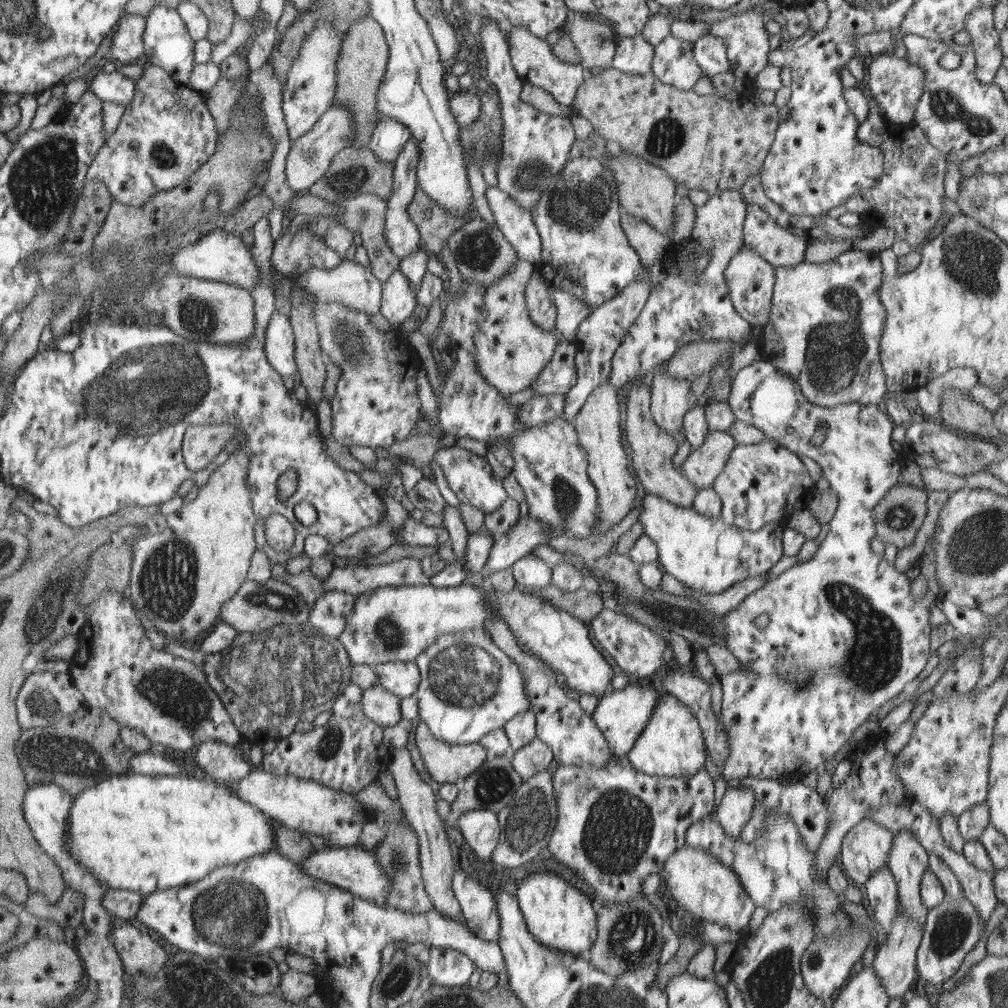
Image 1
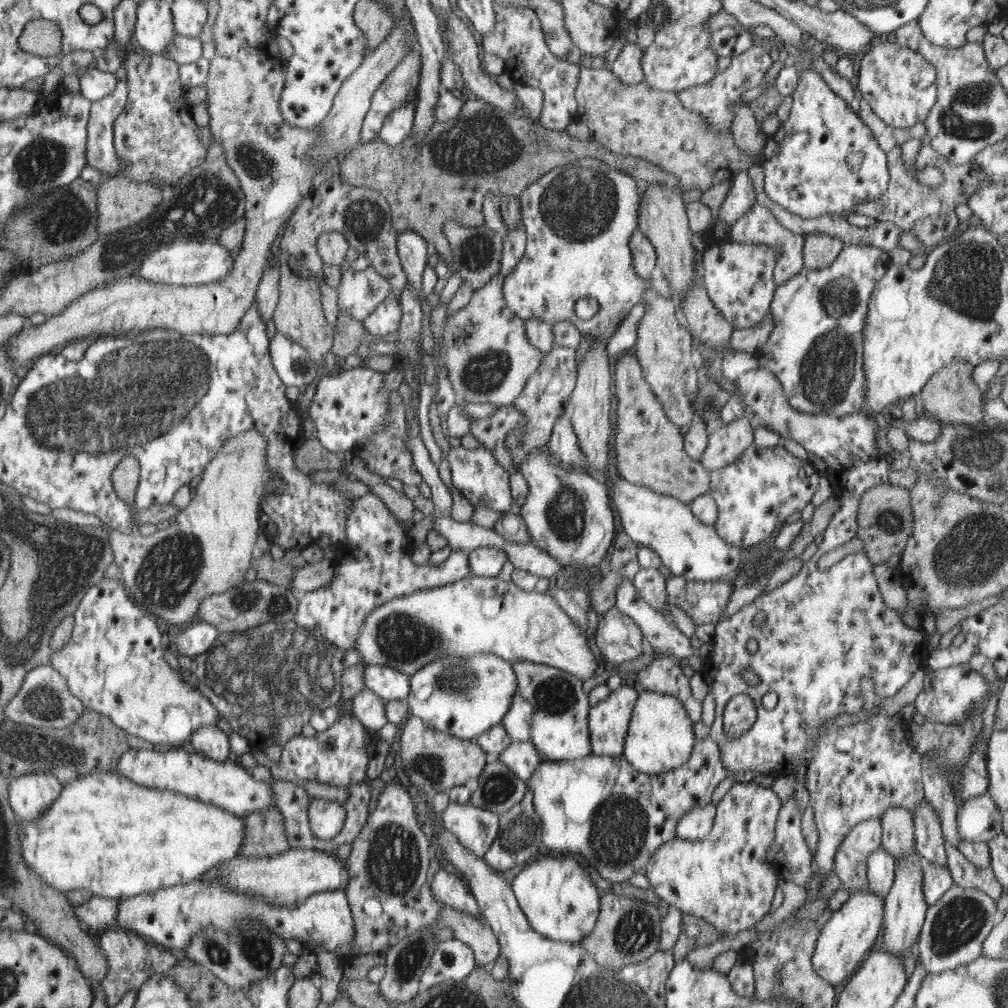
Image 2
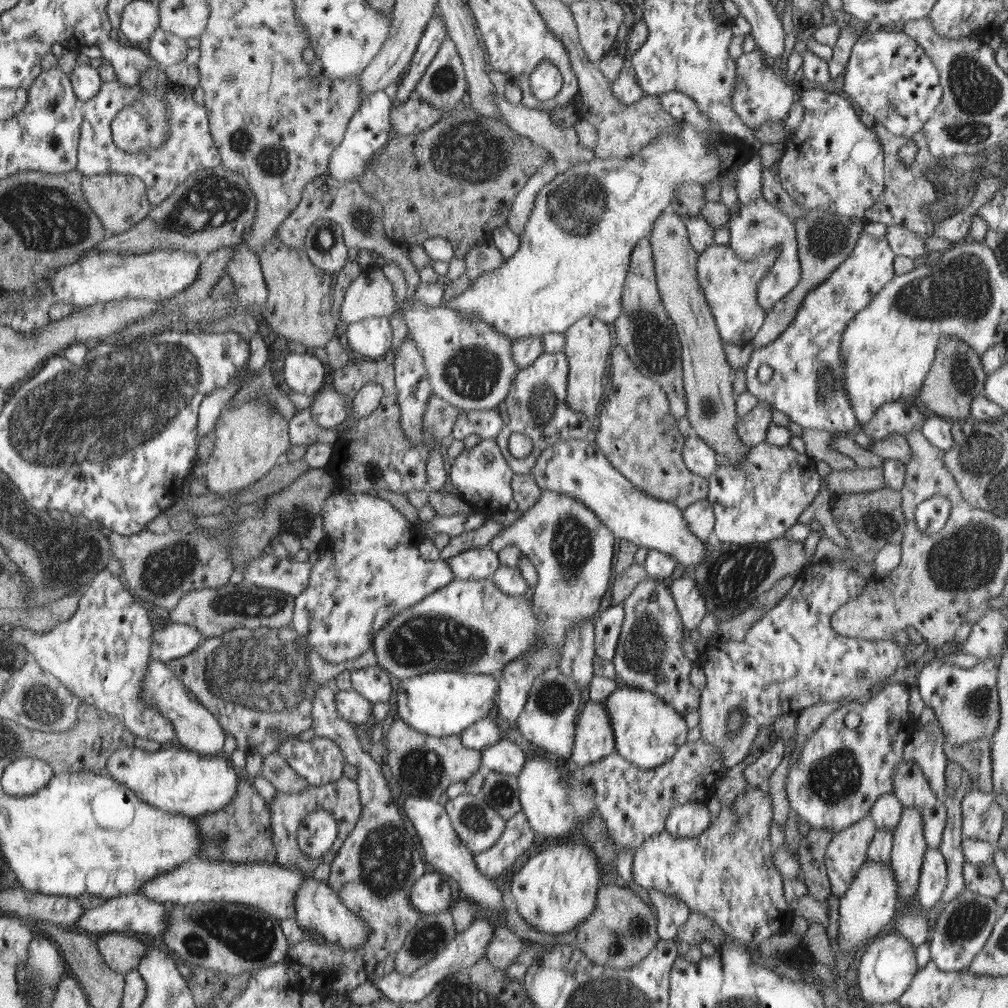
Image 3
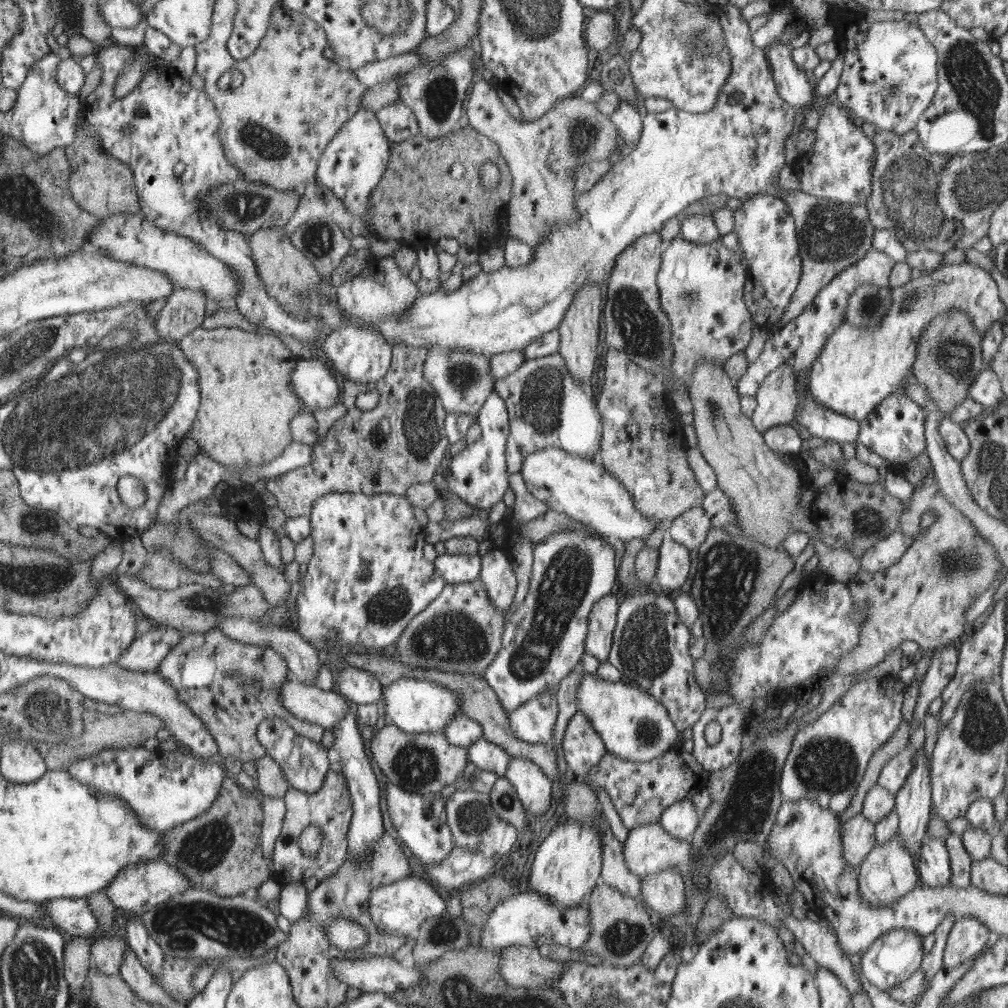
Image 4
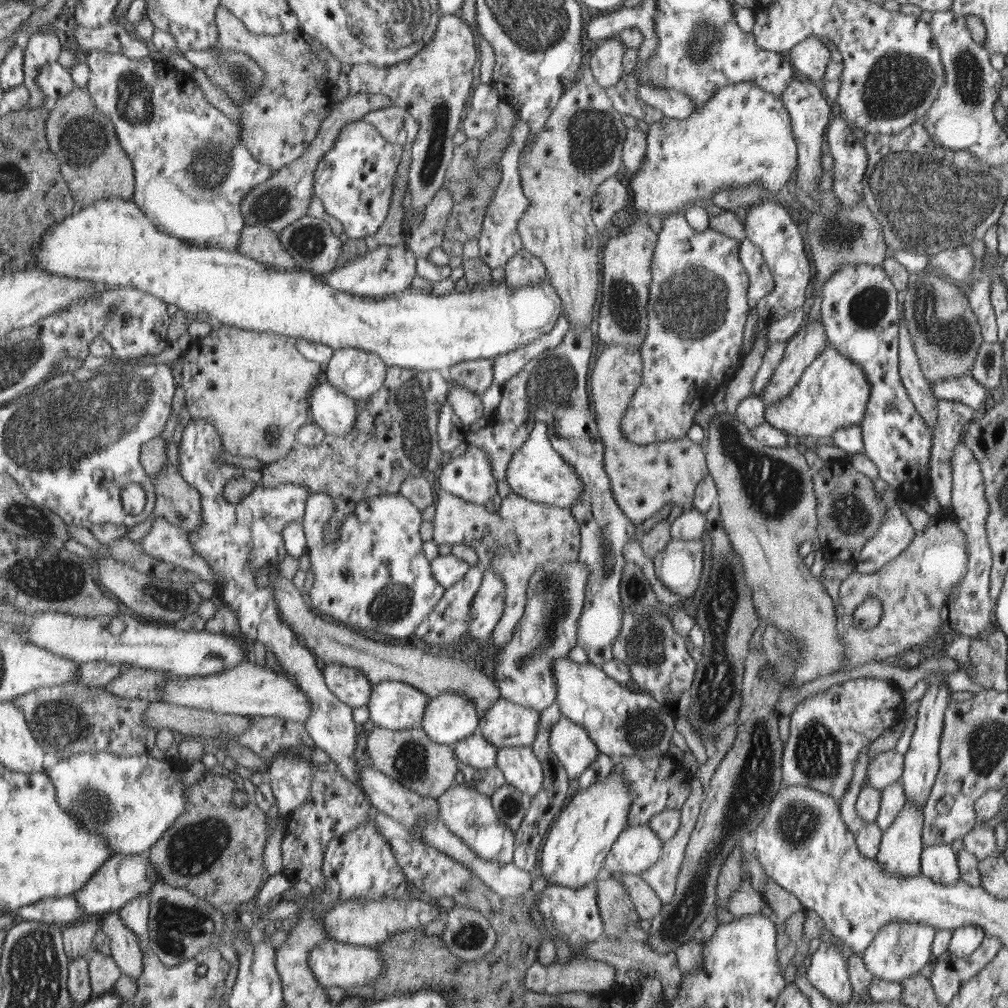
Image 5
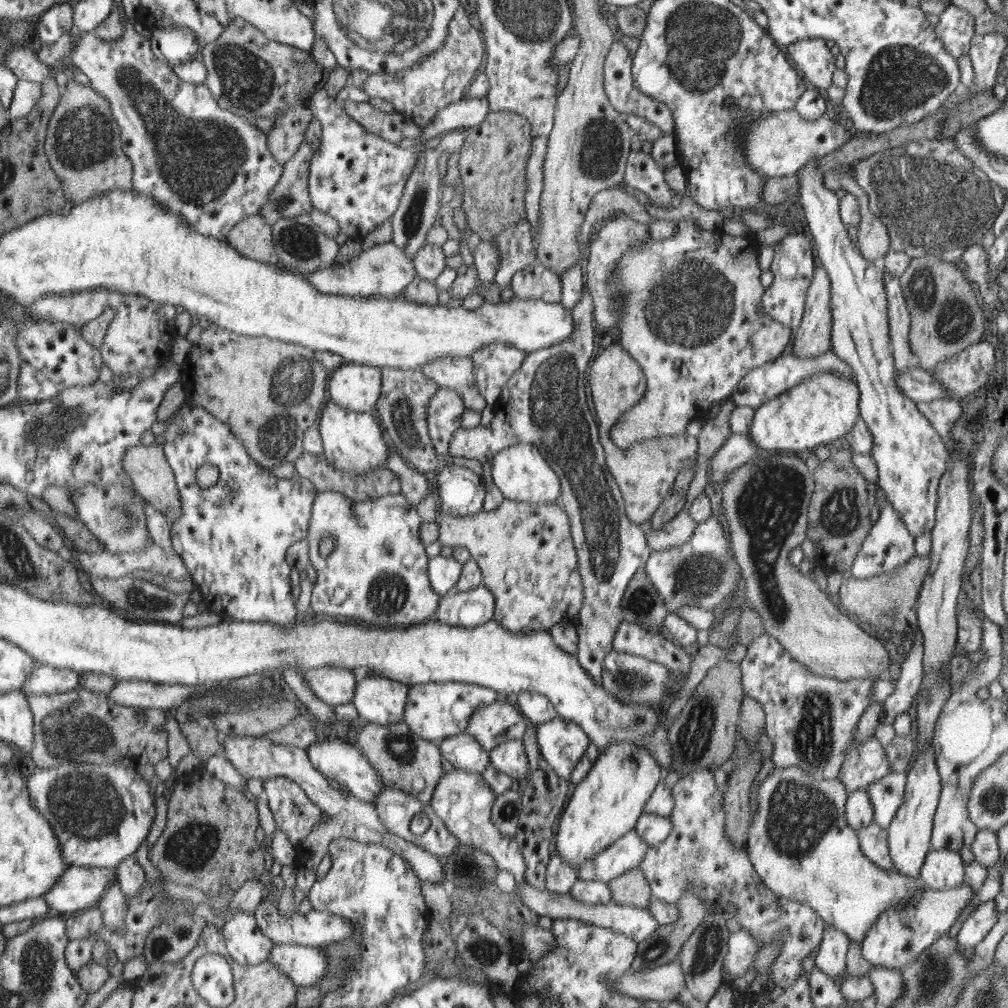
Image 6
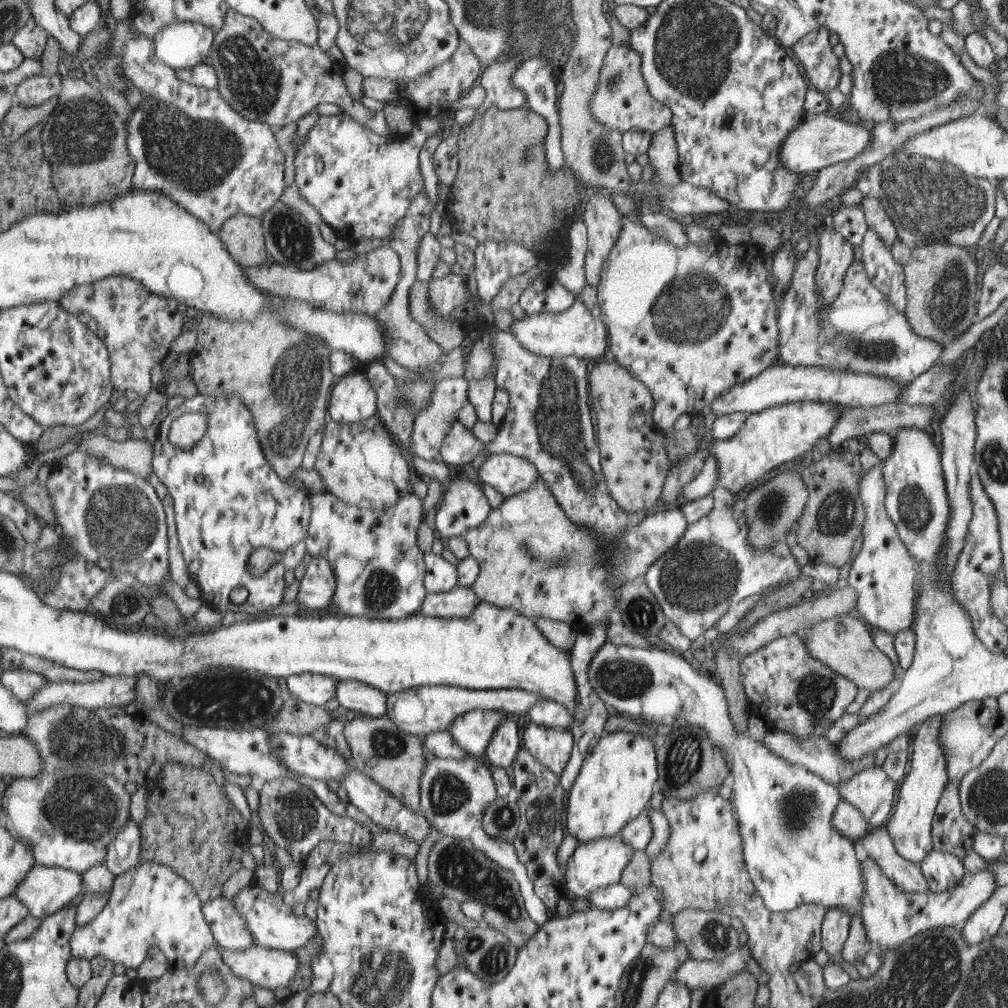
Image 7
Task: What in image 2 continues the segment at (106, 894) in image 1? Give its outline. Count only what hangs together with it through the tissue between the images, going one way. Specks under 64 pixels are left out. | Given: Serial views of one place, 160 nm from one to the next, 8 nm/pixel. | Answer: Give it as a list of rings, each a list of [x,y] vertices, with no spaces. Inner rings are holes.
[[[95,895],[81,905],[72,905],[75,916],[80,922],[86,922],[93,930],[102,930],[114,926],[116,913],[119,912],[120,898]]]

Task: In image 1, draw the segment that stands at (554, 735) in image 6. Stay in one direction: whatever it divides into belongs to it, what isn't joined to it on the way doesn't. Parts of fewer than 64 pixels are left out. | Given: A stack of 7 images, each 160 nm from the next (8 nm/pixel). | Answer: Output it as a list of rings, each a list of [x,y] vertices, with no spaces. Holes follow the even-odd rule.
[[[633,679],[624,690],[611,690],[600,698],[592,712],[593,721],[602,731],[611,752],[617,756],[625,757],[634,746],[639,734],[644,730],[659,696],[662,696],[649,684],[650,681]]]

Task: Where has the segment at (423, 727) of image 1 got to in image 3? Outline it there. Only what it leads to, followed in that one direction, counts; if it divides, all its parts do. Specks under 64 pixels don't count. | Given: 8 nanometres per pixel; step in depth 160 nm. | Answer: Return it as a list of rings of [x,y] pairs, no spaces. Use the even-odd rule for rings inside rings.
[[[397,718],[390,726],[382,746],[386,746],[386,758],[394,780],[410,797],[436,799],[450,785],[472,777],[481,765],[481,751],[467,747],[459,735],[437,737],[424,734]]]

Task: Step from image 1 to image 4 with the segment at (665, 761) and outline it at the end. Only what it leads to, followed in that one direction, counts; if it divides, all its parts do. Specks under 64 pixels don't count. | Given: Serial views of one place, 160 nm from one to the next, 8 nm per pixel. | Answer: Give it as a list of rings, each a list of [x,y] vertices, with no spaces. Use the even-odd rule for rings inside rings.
[[[585,672],[576,692],[575,703],[577,712],[590,721],[602,738],[608,754],[629,761],[648,762],[678,746],[676,738],[679,730],[669,717],[666,707],[631,684],[602,681],[593,673]]]

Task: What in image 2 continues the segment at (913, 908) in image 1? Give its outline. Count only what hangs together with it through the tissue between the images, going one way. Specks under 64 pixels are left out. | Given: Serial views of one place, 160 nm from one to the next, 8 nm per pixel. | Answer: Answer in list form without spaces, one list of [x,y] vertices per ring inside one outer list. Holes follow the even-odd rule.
[[[904,807],[887,808],[879,818],[882,826],[881,846],[896,861],[907,857],[915,848],[912,811]]]

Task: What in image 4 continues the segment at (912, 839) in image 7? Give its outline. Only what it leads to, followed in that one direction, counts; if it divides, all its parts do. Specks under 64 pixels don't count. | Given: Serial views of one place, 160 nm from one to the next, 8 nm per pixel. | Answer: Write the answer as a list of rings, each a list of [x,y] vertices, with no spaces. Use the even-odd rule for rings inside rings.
[[[898,832],[886,842],[875,843],[874,848],[866,855],[864,862],[859,864],[857,869],[861,897],[873,907],[881,907],[908,894],[919,880],[915,857],[905,847]]]

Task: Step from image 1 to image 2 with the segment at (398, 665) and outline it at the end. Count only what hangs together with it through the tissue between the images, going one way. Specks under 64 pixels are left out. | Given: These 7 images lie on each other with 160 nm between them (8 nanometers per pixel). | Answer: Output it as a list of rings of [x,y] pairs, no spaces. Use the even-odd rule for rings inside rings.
[[[365,665],[364,679],[369,689],[387,702],[402,700],[410,694],[410,676],[389,666]]]

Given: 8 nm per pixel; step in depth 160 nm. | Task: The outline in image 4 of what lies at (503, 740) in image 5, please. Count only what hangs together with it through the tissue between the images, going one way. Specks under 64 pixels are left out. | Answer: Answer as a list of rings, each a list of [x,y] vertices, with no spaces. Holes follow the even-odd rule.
[[[548,689],[508,713],[509,729],[530,744],[550,745],[558,716],[557,690]]]

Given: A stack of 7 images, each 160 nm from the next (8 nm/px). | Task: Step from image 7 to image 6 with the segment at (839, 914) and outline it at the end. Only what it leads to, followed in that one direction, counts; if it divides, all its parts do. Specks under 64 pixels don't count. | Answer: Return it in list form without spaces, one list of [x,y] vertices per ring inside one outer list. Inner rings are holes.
[[[827,925],[815,958],[815,968],[836,982],[842,980],[847,974],[846,957],[850,943],[844,932]]]

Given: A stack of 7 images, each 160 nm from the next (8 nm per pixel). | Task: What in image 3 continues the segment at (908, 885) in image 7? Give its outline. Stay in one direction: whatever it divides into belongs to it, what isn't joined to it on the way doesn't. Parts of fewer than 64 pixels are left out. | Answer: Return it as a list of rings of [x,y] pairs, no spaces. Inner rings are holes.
[[[865,815],[862,820],[833,835],[825,852],[825,865],[833,894],[841,896],[846,892],[867,860],[867,850],[876,831],[871,815]]]

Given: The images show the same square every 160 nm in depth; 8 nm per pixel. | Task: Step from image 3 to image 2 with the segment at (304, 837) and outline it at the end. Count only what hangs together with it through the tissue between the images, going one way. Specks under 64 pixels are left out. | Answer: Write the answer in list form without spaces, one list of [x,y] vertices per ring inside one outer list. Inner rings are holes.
[[[310,797],[306,814],[307,828],[316,838],[330,840],[340,833],[346,820],[346,809],[339,800]]]

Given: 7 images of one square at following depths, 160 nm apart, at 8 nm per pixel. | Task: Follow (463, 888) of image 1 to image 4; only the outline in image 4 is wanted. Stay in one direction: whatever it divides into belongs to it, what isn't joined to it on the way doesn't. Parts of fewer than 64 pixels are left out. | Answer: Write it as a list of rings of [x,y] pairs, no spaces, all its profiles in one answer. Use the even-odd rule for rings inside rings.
[[[408,876],[373,890],[367,911],[379,930],[394,936],[408,936],[414,935],[430,918],[442,916],[446,912],[446,900],[440,897],[436,887],[426,879]]]

